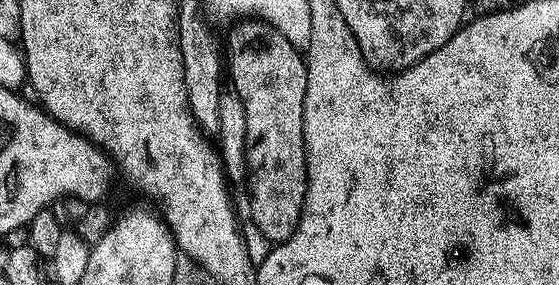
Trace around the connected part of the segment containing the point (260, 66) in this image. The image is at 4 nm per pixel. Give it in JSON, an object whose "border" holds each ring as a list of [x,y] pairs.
{"border":[[[241,20],[237,27],[229,34],[229,50],[227,46],[227,78],[233,81],[232,93],[240,102],[245,113],[245,141],[247,147],[247,183],[249,182],[249,214],[253,217],[253,226],[269,241],[269,244],[286,242],[295,232],[295,228],[301,219],[303,204],[307,196],[307,172],[305,171],[305,141],[303,140],[303,100],[307,100],[307,68],[302,51],[296,50],[274,26],[269,26],[260,20]]]}

